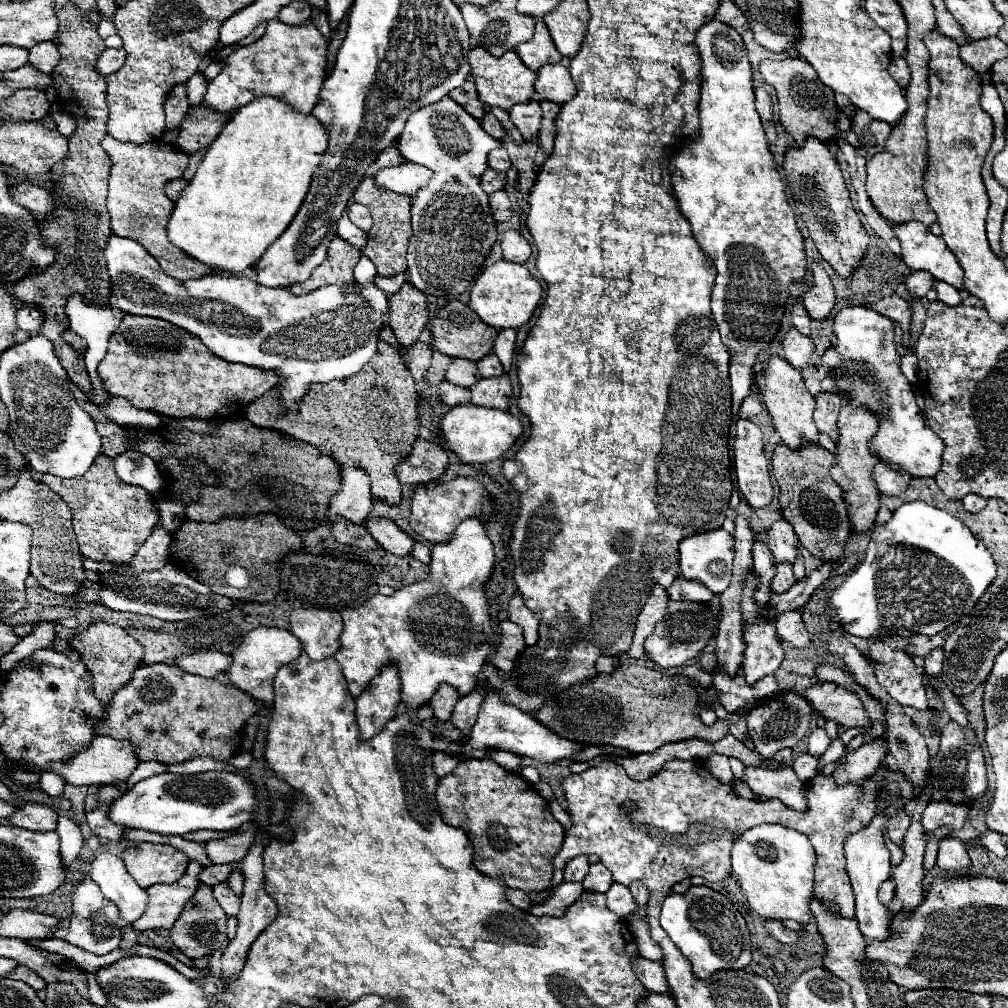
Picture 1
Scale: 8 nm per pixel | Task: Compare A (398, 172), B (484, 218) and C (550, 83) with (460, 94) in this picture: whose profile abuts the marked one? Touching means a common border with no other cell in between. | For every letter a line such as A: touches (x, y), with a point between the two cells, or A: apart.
A: apart
B: touches (463, 108)
C: apart

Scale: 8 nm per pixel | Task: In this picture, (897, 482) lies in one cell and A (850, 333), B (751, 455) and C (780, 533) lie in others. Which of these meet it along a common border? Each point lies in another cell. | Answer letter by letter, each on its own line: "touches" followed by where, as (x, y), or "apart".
A: touches (896, 468)
B: apart
C: apart

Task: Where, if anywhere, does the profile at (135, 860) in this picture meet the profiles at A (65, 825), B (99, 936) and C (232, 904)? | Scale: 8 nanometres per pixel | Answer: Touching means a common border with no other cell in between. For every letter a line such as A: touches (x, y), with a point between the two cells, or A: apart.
A: apart
B: apart
C: apart

